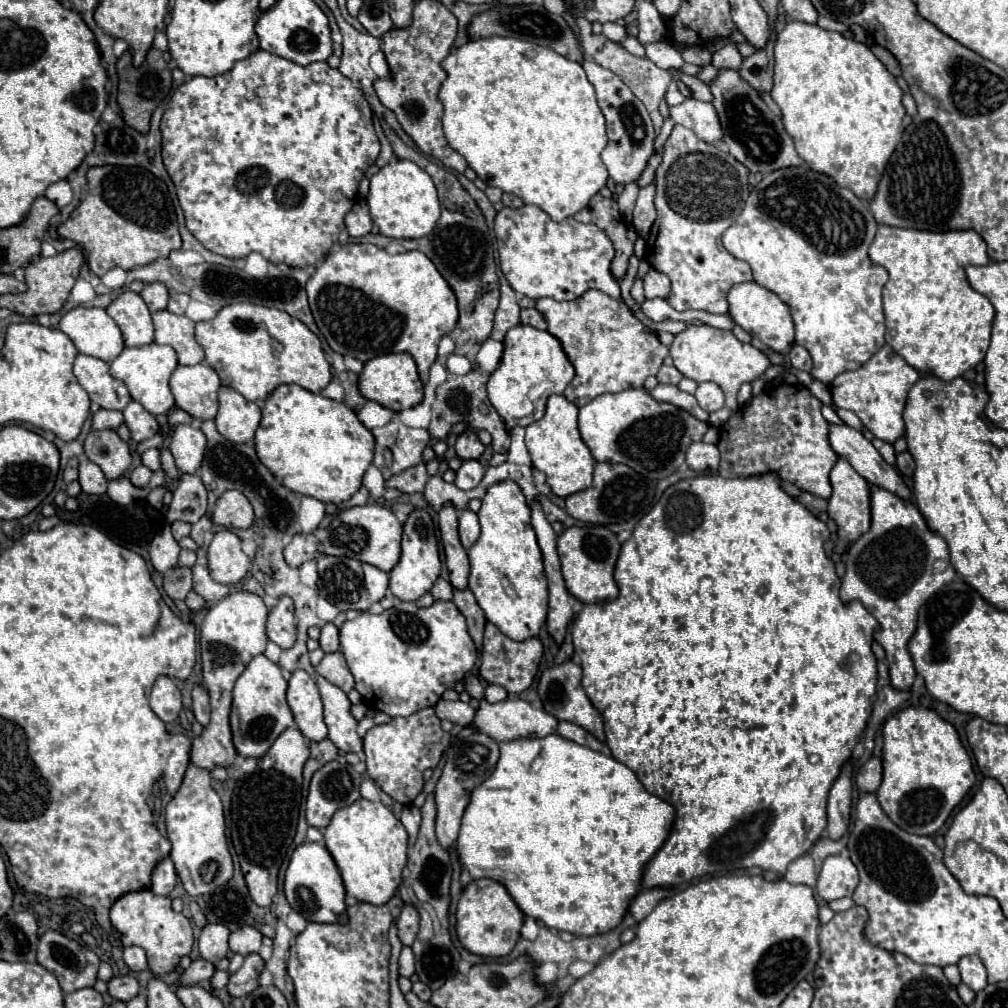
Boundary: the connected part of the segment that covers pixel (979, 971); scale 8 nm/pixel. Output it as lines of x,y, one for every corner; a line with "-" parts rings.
967,955
959,963
959,973
965,985
969,985
973,991
981,991
987,985
987,971
979,957

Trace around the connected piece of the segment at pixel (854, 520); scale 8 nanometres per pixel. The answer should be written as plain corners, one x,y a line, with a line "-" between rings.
839,459
831,471
833,495
829,499
829,517
837,523
837,533
841,545
849,545
857,541
871,527
871,499
869,499
869,483
849,465
847,459

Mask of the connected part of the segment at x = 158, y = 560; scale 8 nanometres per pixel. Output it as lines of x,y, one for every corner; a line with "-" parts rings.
165,525
151,541
149,545
149,555
151,555
151,563
157,571
165,573
169,569
173,569
177,565
177,559
179,559
179,543
173,539
171,535
171,527

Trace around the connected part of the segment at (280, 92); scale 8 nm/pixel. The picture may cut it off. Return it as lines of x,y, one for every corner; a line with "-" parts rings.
255,51
247,59
237,61
231,71
225,71
221,75
193,77
185,81
179,89
175,89
171,103
163,113
161,133
163,133
163,163
169,177
175,183
177,197
187,219
187,229
193,233
193,237
203,247
209,247
209,251
229,259
241,259
257,251
267,261
275,265
285,263
289,267
317,265
325,259
329,249
337,243
341,227
345,227
343,217
356,202
359,183
367,167
371,167
379,155
379,139
373,129
373,115
361,89
357,89
345,75
341,75
339,69
331,69
327,63
311,63
303,67
289,59
271,55
267,51

